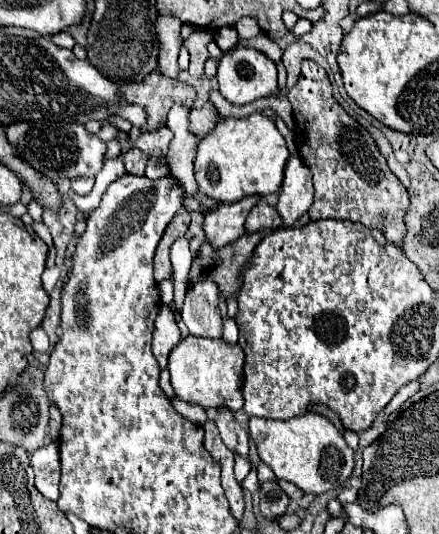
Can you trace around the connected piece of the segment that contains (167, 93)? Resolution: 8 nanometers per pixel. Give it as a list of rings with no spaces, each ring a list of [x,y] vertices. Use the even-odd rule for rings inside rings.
[[[152,71],[148,77],[144,77],[144,81],[130,81],[128,85],[122,85],[120,93],[128,103],[144,105],[150,131],[156,131],[166,121],[172,103],[180,101],[190,107],[196,95],[192,85],[164,77],[158,71]]]

